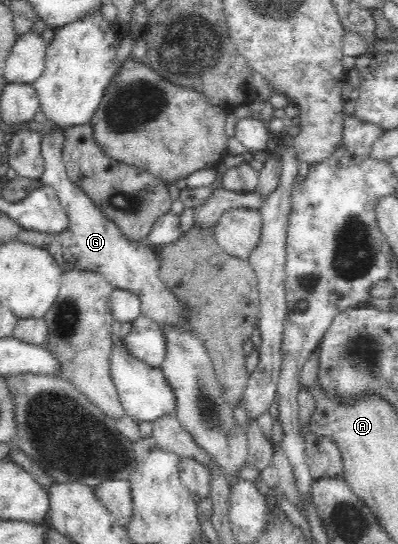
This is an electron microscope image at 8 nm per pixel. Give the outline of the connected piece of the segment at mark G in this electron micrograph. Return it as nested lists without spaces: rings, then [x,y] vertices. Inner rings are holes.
[[[54,127],[53,130],[40,131],[41,157],[44,161],[43,185],[54,188],[62,208],[68,214],[69,228],[62,233],[42,233],[36,230],[22,230],[17,237],[22,243],[46,248],[63,272],[72,270],[95,270],[113,289],[125,289],[138,296],[141,301],[141,315],[153,319],[159,325],[182,325],[188,329],[188,321],[182,316],[182,302],[166,288],[158,277],[160,260],[156,248],[141,240],[128,239],[88,197],[88,194],[67,176],[62,153],[65,146],[65,130]]]

